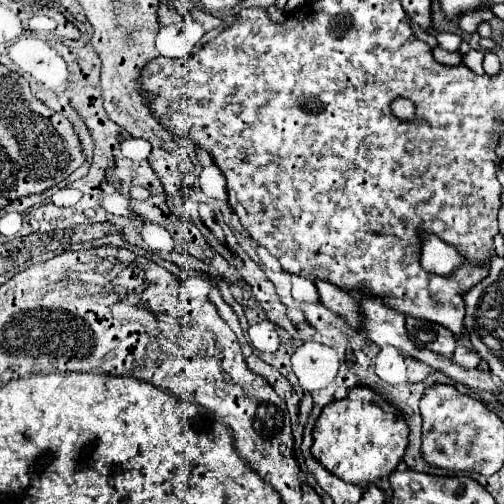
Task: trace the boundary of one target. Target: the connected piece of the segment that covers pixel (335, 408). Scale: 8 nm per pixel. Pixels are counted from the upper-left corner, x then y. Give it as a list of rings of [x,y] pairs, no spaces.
[[[357,386],[351,388],[343,400],[333,400],[331,404],[327,404],[327,408],[323,408],[313,428],[315,442],[311,446],[311,454],[315,456],[315,460],[319,460],[329,472],[339,476],[341,480],[349,484],[367,486],[377,482],[379,478],[387,478],[397,468],[407,448],[407,438],[409,438],[409,424],[403,420],[403,416],[389,402],[385,402],[375,390],[367,386]]]

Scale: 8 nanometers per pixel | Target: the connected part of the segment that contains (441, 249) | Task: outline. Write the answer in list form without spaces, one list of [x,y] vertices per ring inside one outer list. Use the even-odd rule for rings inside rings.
[[[421,232],[421,266],[439,276],[451,276],[457,268],[465,266],[467,258],[459,254],[459,250],[435,234]]]

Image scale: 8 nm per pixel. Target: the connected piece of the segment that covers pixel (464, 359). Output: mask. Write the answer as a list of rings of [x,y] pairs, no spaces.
[[[459,344],[455,348],[455,354],[453,354],[453,362],[465,370],[473,370],[477,368],[479,364],[479,356],[473,352],[473,350],[467,350],[463,344]]]

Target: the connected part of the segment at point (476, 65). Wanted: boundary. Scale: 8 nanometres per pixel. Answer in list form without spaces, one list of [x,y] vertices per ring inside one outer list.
[[[469,50],[465,56],[463,56],[463,64],[469,66],[475,74],[483,74],[483,52],[481,50]]]

